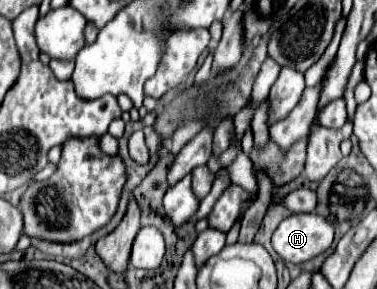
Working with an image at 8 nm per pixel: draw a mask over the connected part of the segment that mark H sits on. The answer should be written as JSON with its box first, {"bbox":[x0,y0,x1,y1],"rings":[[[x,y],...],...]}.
{"bbox":[271,213,333,263],"rings":[[[293,213],[279,223],[271,245],[283,261],[305,263],[333,243],[333,225],[317,213]]]}

